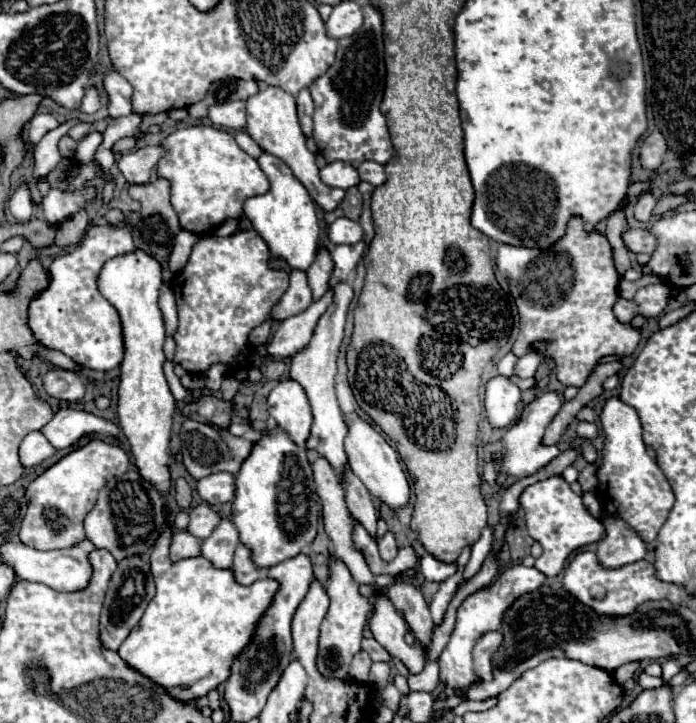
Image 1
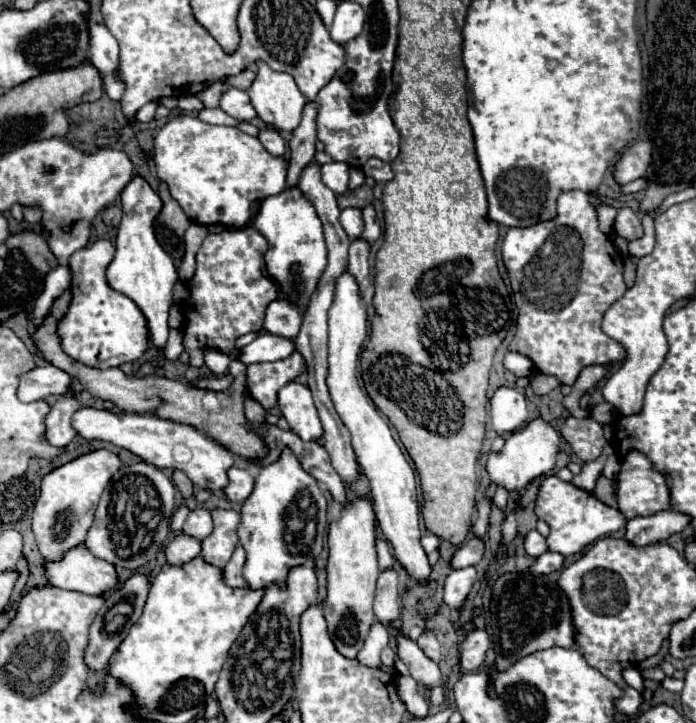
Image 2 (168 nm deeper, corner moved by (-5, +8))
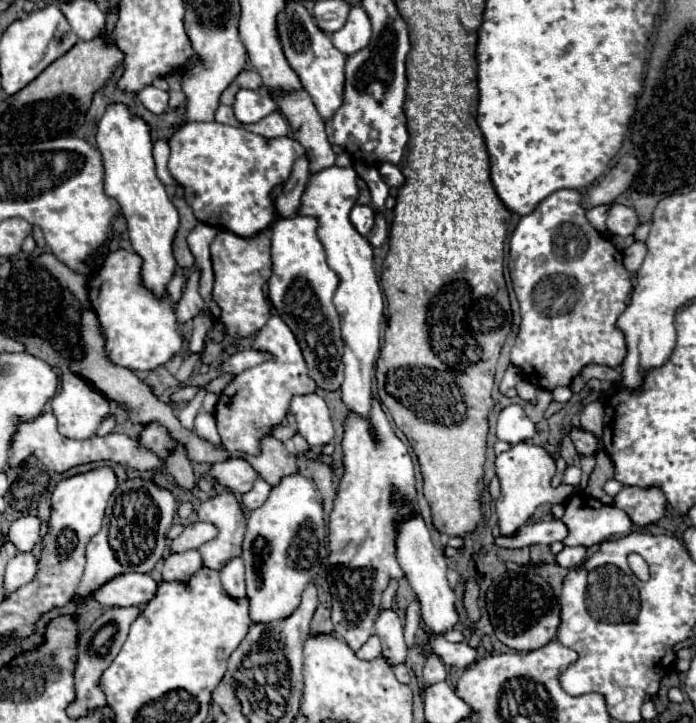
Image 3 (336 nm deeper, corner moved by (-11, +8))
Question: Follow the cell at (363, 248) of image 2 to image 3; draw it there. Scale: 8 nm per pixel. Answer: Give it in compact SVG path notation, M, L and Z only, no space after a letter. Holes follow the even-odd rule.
M377 213L377 215L375 215L375 225L373 225L371 233L367 235L367 241L369 241L375 249L379 249L379 247L383 245L385 237L387 237L387 223L385 223L385 217Z

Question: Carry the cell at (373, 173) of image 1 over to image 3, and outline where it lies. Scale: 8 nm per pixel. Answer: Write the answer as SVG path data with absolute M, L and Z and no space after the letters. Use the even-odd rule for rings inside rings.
M381 163L381 165L379 165L379 175L383 177L383 181L385 181L389 187L399 187L399 185L403 185L403 181L405 181L403 173L401 173L399 167L393 165L393 163Z

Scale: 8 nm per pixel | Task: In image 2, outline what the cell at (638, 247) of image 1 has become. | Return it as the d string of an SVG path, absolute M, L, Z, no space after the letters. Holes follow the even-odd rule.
M629 207L619 209L617 217L615 217L615 233L627 241L639 239L643 235L643 227L641 227L641 219L635 211L631 211Z

